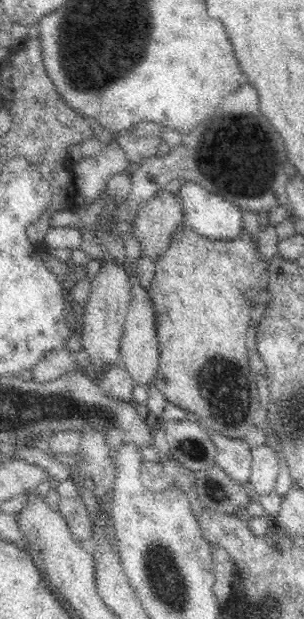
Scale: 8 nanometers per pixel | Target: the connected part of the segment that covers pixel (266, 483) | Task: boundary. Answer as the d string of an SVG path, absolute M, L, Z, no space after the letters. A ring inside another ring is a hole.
M262 445L252 451L249 482L253 485L252 493L265 498L275 491L280 475L279 456L272 448Z

